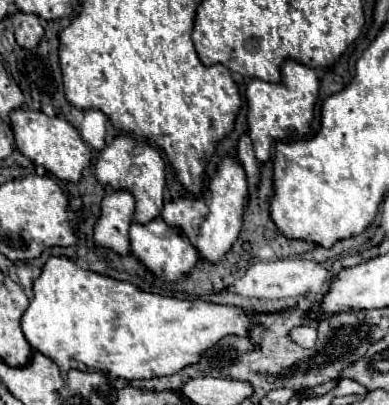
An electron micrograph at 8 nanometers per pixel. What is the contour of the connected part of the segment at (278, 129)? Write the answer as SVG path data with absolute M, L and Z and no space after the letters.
M285 61L281 69L281 83L267 83L261 79L251 79L247 85L249 103L249 137L255 147L259 163L267 163L271 157L271 143L285 139L289 133L307 135L313 121L313 109L319 95L319 79L313 67L299 65L297 61Z

